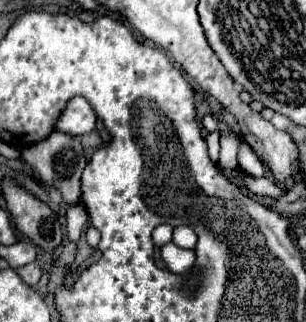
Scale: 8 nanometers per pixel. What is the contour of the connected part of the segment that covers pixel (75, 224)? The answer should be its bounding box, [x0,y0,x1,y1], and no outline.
[66,203,88,243]

